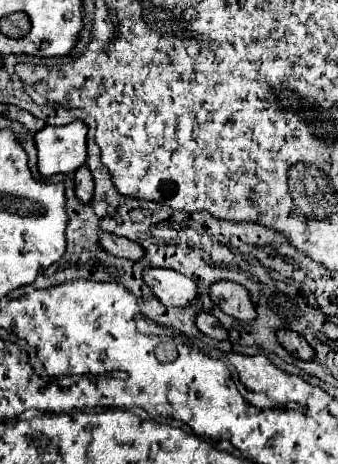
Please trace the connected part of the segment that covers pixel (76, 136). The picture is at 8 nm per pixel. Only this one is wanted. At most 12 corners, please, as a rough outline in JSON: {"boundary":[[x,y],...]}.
{"boundary":[[86,124],[34,134],[42,176],[72,174],[86,162]]}

